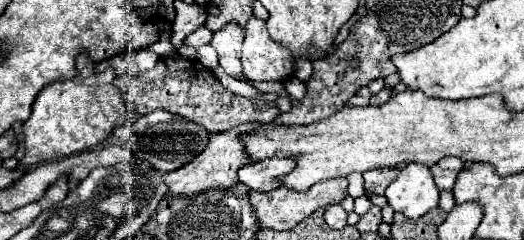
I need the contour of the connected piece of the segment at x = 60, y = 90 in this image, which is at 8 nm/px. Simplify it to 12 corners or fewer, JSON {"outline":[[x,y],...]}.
{"outline":[[114,71],[38,93],[24,123],[22,167],[102,143],[126,123]]}

